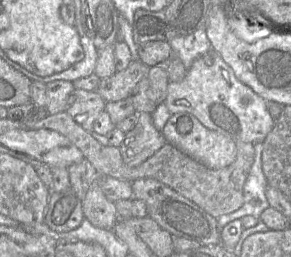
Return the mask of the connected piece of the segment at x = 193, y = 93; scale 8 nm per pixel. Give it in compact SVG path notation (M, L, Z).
M214 49L195 59L182 81L169 80L164 103L171 114L190 113L206 128L234 141L263 143L275 122L266 108L266 101L239 81L233 69Z

